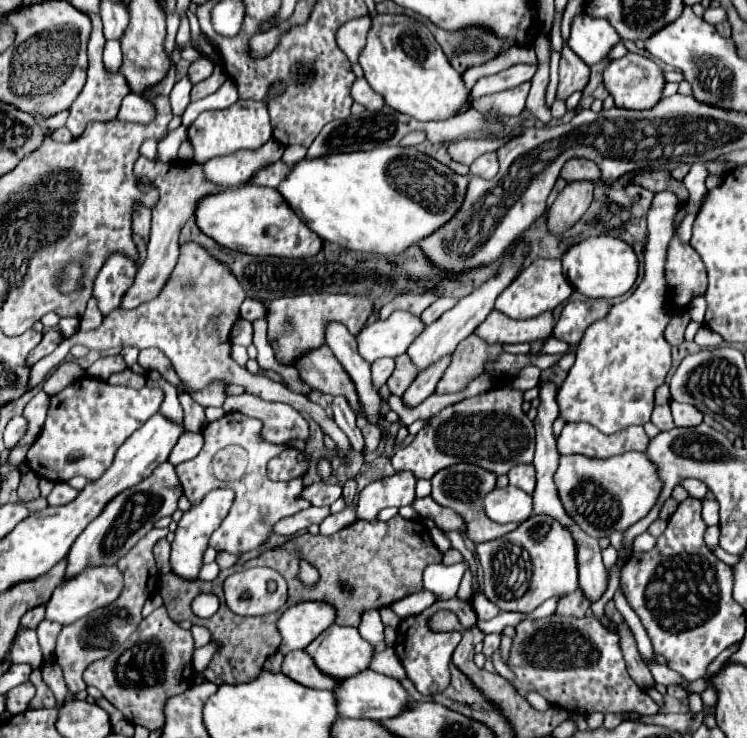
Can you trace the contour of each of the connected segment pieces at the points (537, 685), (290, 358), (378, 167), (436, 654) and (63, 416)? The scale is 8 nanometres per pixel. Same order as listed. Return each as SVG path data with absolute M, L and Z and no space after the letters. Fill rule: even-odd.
M550 615L546 619L526 619L516 625L516 637L512 641L512 655L510 655L510 669L516 673L512 685L518 689L520 695L526 691L538 691L544 695L552 705L560 705L572 713L590 715L590 713L640 713L640 715L654 715L658 713L658 705L650 695L640 691L632 677L626 671L620 637L606 629L596 617L562 617Z
M302 293L302 295L286 295L268 305L268 339L274 347L276 359L280 363L292 365L298 355L320 347L324 343L324 325L328 321L340 321L348 327L352 335L356 335L368 321L372 311L372 303L368 299L360 299L356 295L315 295L315 293Z
M376 147L372 151L356 151L356 153L344 153L344 155L326 155L326 157L318 157L318 159L302 159L298 161L290 175L286 177L284 183L280 183L278 191L282 193L282 197L288 201L288 205L292 207L292 211L296 211L296 215L324 241L332 241L338 243L344 249L350 251L360 251L360 253L370 253L370 255L402 255L410 245L422 241L424 237L432 235L434 231L438 231L440 227L444 227L462 207L464 203L464 195L468 189L468 177L466 175L458 175L454 173L450 167L446 167L444 163L432 159L430 155L420 153L416 147Z
M458 597L454 599L448 599L444 603L436 601L432 607L428 607L426 611L422 611L420 615L412 615L412 617L406 617L400 627L398 627L398 637L396 637L396 643L394 643L394 649L408 673L408 679L412 679L412 683L416 685L416 689L424 695L436 695L440 691L444 691L444 687L448 687L450 683L450 663L452 663L452 653L456 649L456 645L460 643L460 631L432 631L428 621L430 617L440 611L440 609L448 609L452 613L458 615L462 627L472 627L472 623L476 623L476 613L470 605L470 601L460 601Z
M84 375L60 393L50 395L46 423L34 445L28 449L26 465L38 477L54 483L68 481L76 475L90 481L98 479L108 469L108 463L112 463L116 449L154 413L158 413L160 399L160 391L150 387L114 387Z

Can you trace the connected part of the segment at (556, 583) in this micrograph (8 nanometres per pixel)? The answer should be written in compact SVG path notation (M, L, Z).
M532 515L528 521L520 523L514 531L508 533L512 543L520 543L524 551L528 551L528 559L532 559L532 583L528 583L528 591L524 595L492 595L492 603L502 611L534 611L540 603L550 597L564 597L578 589L578 547L570 529L564 527L550 515Z

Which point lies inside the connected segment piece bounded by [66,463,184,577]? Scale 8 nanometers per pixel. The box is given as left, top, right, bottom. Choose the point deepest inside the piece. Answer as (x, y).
(132, 514)

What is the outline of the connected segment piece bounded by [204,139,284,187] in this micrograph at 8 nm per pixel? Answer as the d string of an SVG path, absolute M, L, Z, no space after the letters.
M270 139L264 147L260 147L260 151L236 151L220 159L210 159L204 163L204 171L208 179L220 183L222 187L240 187L254 175L254 171L272 163L274 159L280 159L282 153L284 145Z

